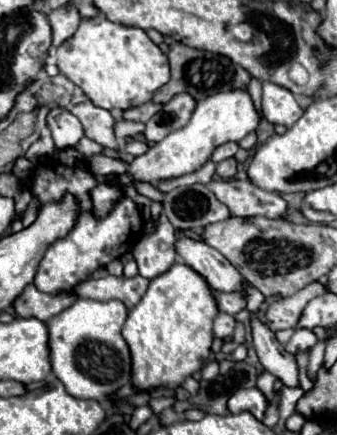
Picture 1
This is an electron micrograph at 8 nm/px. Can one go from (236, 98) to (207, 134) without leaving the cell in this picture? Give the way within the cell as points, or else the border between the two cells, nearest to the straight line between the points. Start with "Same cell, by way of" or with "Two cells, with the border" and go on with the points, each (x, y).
Same cell, by way of (223, 116)

